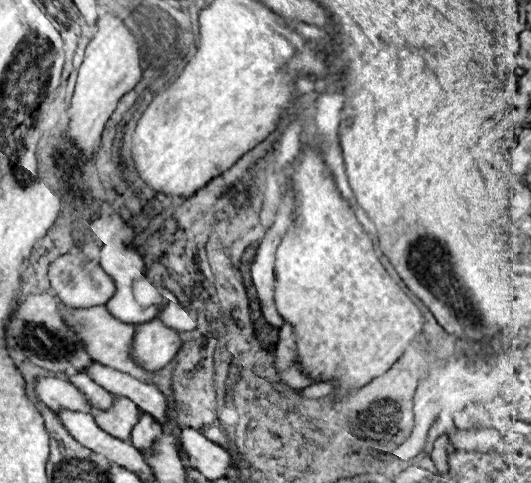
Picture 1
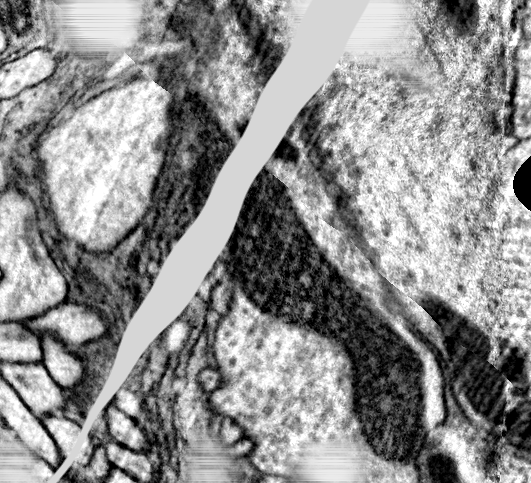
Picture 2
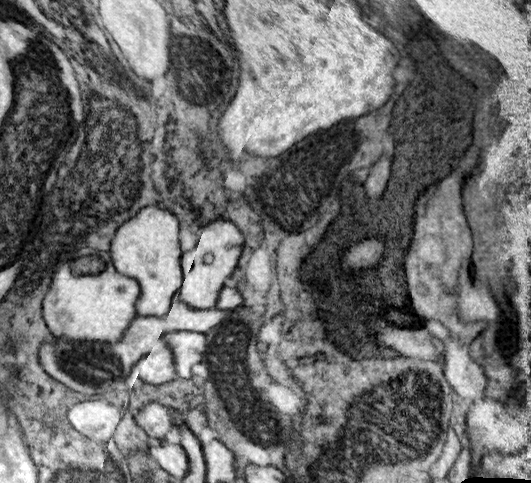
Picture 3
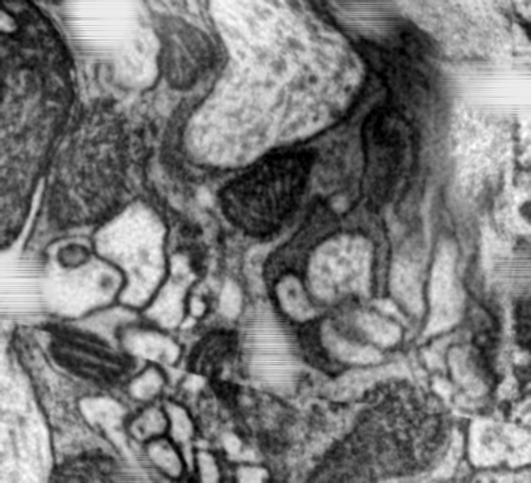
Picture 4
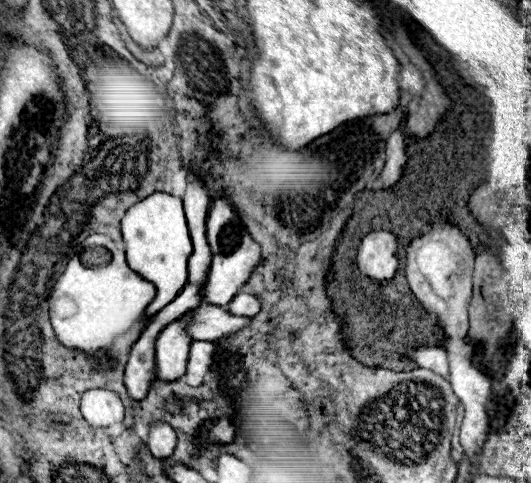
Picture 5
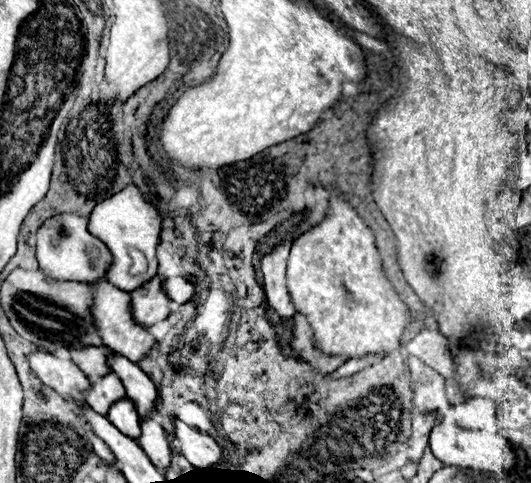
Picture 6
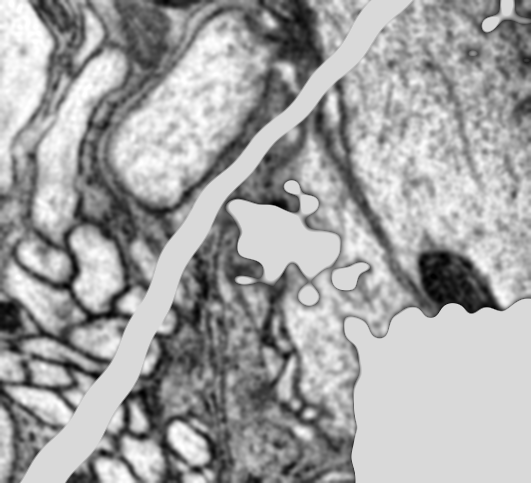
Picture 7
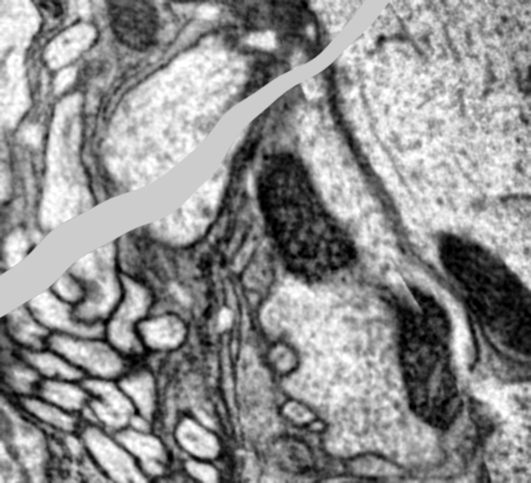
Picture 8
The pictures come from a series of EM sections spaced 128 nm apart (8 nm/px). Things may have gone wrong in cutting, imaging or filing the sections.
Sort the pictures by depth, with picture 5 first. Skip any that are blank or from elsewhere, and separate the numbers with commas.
5, 3, 4, 6, 1, 7, 8, 2

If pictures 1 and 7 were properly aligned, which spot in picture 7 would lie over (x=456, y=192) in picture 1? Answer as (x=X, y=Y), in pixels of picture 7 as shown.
(x=482, y=211)

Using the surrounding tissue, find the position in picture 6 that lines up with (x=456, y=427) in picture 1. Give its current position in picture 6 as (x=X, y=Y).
(x=446, y=433)

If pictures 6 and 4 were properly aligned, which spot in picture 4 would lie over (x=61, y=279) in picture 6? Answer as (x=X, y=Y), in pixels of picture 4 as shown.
(x=61, y=304)

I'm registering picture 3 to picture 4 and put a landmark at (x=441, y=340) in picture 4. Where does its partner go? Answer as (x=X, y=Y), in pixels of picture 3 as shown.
(x=456, y=332)

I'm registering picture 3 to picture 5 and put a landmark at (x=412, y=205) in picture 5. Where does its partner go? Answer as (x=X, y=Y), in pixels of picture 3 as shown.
(x=416, y=195)

